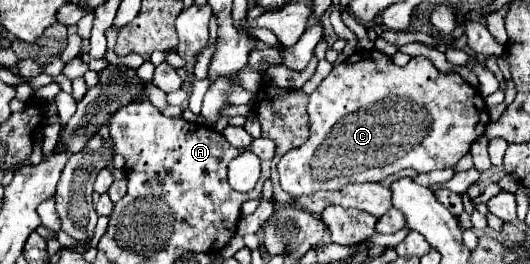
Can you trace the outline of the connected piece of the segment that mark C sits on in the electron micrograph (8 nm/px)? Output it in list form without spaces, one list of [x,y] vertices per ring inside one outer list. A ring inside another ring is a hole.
[[[358,50],[344,62],[336,64],[322,84],[310,94],[308,116],[310,138],[302,146],[284,154],[278,162],[280,186],[290,196],[308,196],[318,190],[336,192],[346,184],[380,182],[382,178],[404,168],[430,172],[436,168],[456,166],[456,162],[468,152],[470,144],[490,122],[484,98],[478,92],[476,110],[476,88],[458,72],[442,74],[432,66],[430,60],[422,56],[412,58],[406,66],[396,66],[390,56],[378,50]]]

